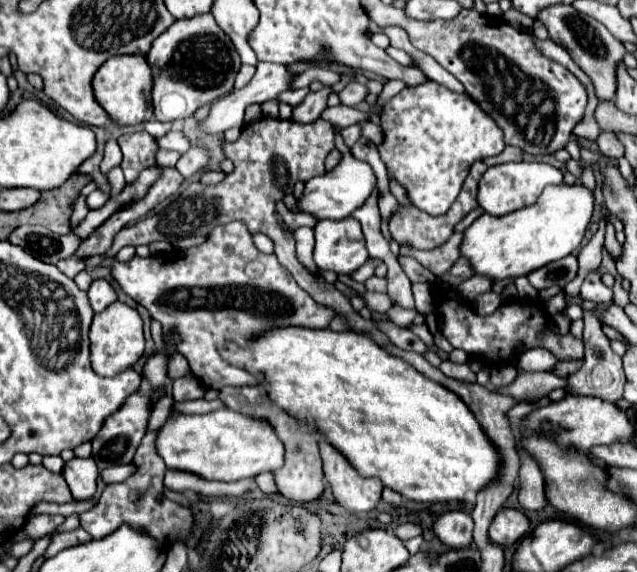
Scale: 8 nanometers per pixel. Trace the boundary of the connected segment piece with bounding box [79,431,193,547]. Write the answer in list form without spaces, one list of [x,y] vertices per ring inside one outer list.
[[[147,431],[147,435],[143,437],[139,449],[135,453],[133,465],[135,465],[135,473],[129,479],[125,479],[123,483],[117,483],[117,485],[107,485],[99,503],[95,505],[95,509],[79,515],[81,527],[93,539],[111,535],[123,523],[129,523],[135,529],[145,529],[153,539],[161,541],[165,547],[169,543],[173,543],[175,539],[185,539],[185,535],[193,527],[193,517],[187,507],[183,507],[163,495],[165,463],[155,453],[155,433],[153,431]]]

